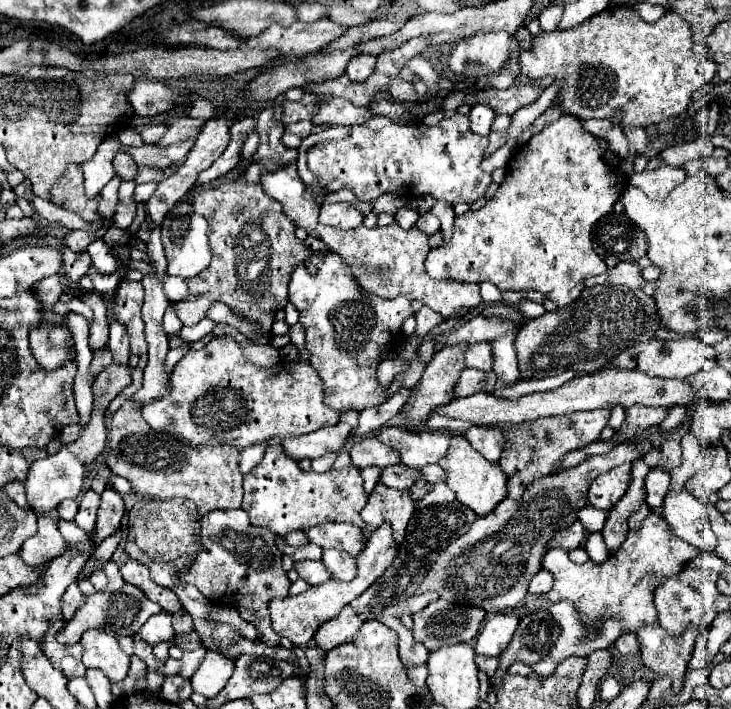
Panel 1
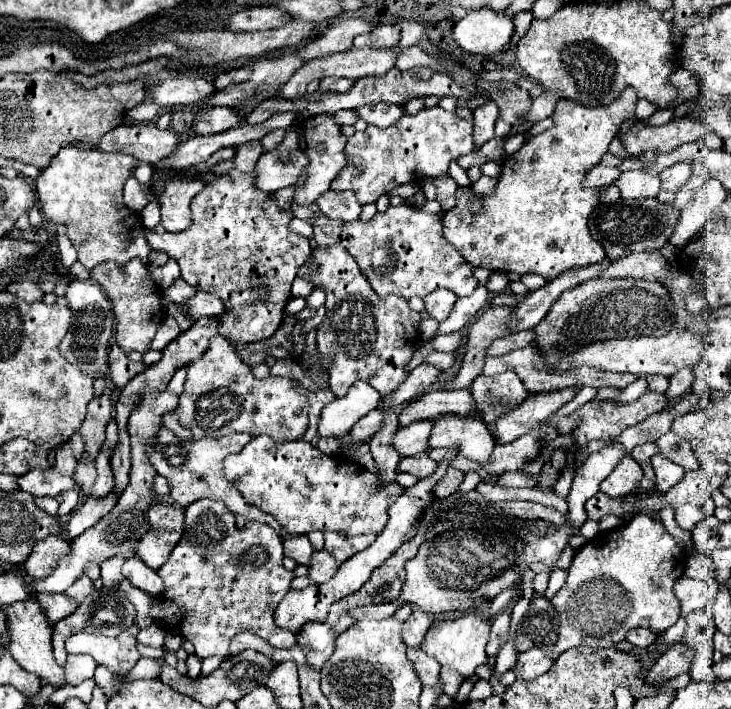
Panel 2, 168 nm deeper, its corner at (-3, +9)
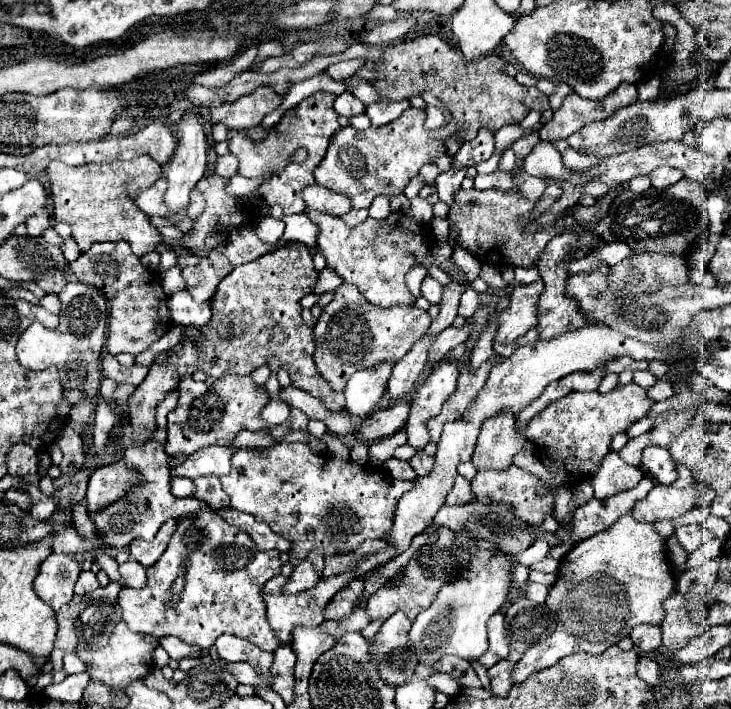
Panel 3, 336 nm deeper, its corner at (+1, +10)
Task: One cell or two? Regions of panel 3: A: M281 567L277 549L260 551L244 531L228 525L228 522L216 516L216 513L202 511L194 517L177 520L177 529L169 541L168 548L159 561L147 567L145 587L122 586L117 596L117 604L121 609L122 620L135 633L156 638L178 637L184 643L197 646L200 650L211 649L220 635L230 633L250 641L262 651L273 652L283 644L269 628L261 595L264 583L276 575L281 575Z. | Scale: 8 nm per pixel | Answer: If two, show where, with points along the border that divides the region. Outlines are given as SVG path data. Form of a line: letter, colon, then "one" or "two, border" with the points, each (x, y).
A: one

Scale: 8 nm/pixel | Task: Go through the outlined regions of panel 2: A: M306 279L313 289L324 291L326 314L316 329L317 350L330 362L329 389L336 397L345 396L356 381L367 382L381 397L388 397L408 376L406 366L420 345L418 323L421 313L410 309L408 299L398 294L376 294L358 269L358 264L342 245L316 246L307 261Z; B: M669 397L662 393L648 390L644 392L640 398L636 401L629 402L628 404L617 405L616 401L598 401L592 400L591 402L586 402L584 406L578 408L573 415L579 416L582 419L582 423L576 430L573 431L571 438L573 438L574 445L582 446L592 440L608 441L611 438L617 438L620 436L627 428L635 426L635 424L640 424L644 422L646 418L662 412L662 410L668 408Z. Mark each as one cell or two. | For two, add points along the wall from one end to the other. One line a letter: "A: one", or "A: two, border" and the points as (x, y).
A: one
B: one

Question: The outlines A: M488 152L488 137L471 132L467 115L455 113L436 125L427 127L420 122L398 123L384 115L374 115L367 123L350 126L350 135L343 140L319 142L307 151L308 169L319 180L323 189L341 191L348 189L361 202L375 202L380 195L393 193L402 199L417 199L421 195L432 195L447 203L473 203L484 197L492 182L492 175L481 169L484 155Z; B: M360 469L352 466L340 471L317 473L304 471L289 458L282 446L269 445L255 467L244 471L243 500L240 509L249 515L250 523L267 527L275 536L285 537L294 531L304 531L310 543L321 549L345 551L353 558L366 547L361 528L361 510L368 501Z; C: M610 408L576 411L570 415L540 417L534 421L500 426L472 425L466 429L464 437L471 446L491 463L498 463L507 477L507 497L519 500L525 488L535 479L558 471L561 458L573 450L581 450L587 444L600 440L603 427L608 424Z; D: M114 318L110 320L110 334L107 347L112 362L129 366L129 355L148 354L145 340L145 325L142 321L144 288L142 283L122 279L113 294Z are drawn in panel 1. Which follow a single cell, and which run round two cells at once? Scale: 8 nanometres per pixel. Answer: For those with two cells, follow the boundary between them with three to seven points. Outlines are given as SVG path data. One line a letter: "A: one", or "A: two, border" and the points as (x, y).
A: one
B: two, border (360, 528), (347, 522), (330, 521), (303, 530)
C: two, border (500, 426), (499, 428), (503, 432), (505, 441), (498, 462)
D: two, border (115, 319), (124, 326), (127, 332), (130, 353)

